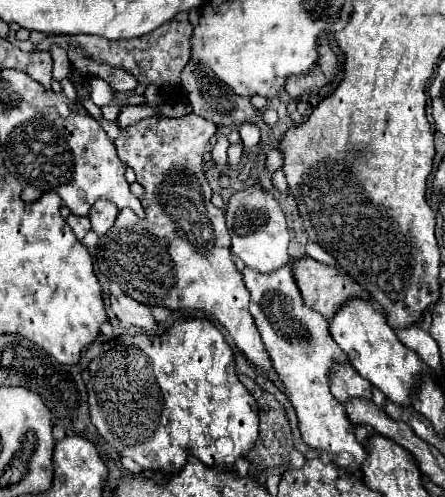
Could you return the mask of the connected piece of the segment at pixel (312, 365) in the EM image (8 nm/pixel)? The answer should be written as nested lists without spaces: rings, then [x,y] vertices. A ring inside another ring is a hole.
[[[286,265],[272,273],[258,273],[254,269],[242,271],[244,285],[250,291],[250,313],[260,331],[262,343],[270,355],[276,379],[288,391],[290,403],[296,409],[300,421],[300,433],[304,441],[322,451],[342,453],[348,451],[354,455],[356,463],[362,465],[366,459],[364,447],[354,437],[354,427],[346,419],[342,403],[338,403],[328,389],[328,369],[332,361],[346,363],[346,355],[334,343],[328,331],[328,321],[304,305],[296,281],[292,277],[292,267]]]

